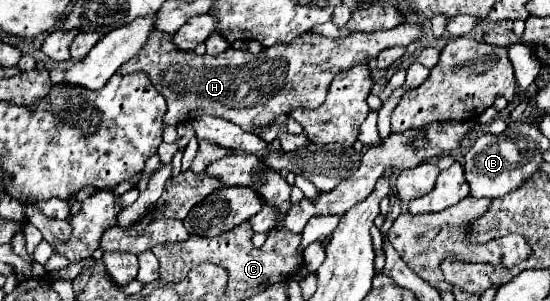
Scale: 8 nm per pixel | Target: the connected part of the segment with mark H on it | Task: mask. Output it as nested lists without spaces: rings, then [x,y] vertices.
[[[403,23],[395,29],[389,31],[377,31],[377,33],[351,33],[347,37],[339,39],[327,39],[315,33],[307,33],[297,37],[293,43],[277,43],[275,47],[263,49],[259,55],[253,55],[251,51],[239,51],[229,47],[225,53],[219,57],[209,57],[209,55],[197,55],[195,51],[183,51],[175,47],[173,43],[175,33],[165,33],[165,31],[155,31],[149,37],[149,43],[145,43],[143,51],[133,57],[133,61],[125,63],[119,73],[135,73],[135,71],[145,71],[153,85],[163,93],[167,101],[167,113],[163,117],[165,125],[179,125],[183,121],[191,121],[197,115],[215,115],[221,119],[227,119],[235,125],[239,125],[243,131],[259,135],[267,125],[271,125],[275,119],[289,115],[297,107],[309,107],[315,109],[325,101],[327,89],[331,79],[345,71],[347,67],[359,65],[359,63],[369,63],[375,59],[383,49],[393,47],[393,45],[409,45],[413,39],[421,35],[417,23]]]

